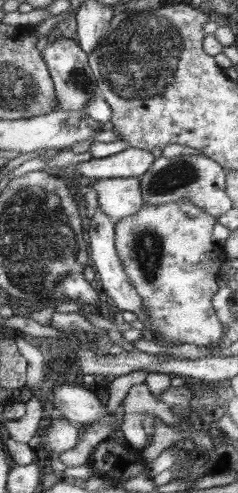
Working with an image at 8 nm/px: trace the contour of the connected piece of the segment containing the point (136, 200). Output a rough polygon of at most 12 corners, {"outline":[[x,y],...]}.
{"outline":[[138,177],[95,180],[98,209],[115,221],[141,211]]}

